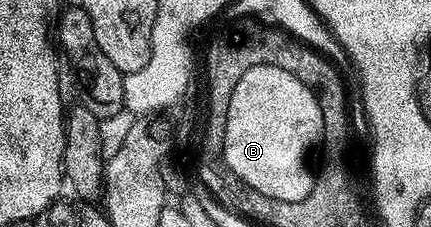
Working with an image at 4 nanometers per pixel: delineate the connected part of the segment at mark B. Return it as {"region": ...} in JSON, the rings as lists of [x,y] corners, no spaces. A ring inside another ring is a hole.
{"region":[[[253,66],[241,75],[230,99],[223,144],[226,171],[269,198],[301,202],[311,193],[313,183],[313,172],[307,169],[307,147],[323,135],[321,106],[301,78],[293,78],[293,74],[281,70],[281,66]]]}

